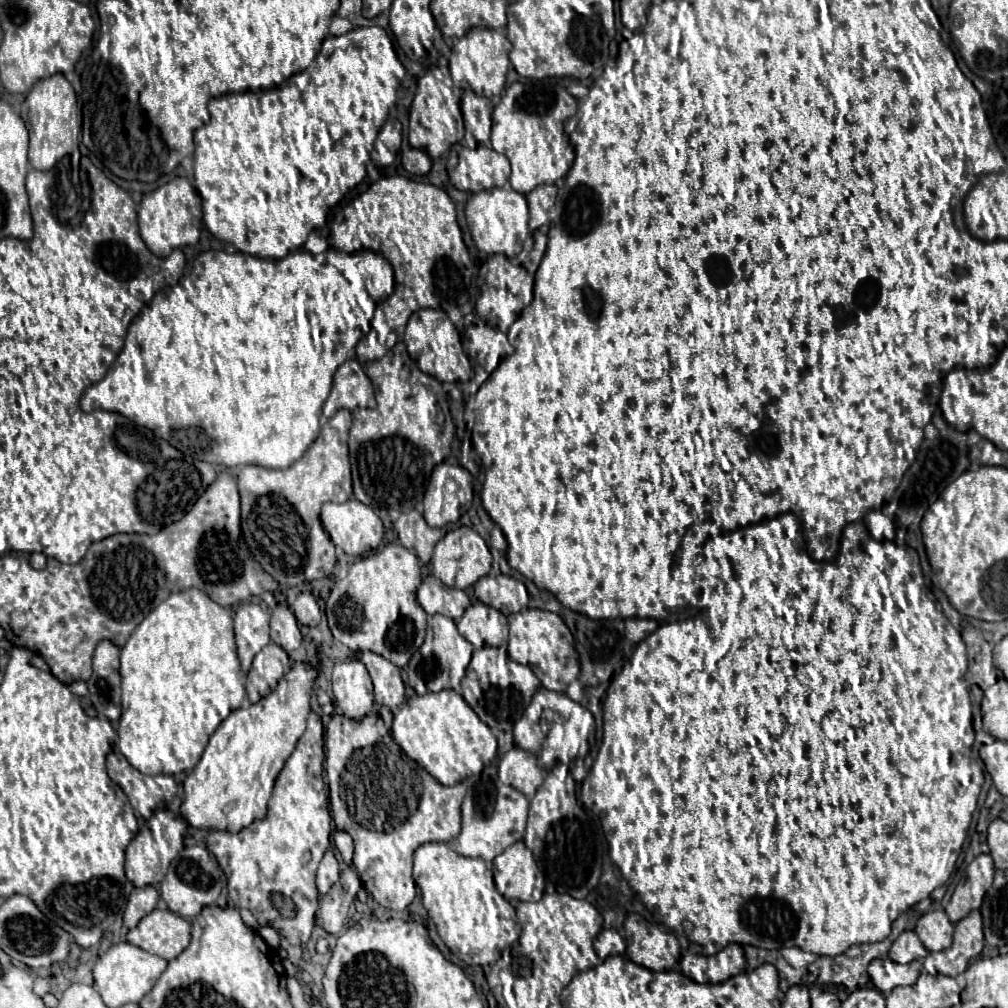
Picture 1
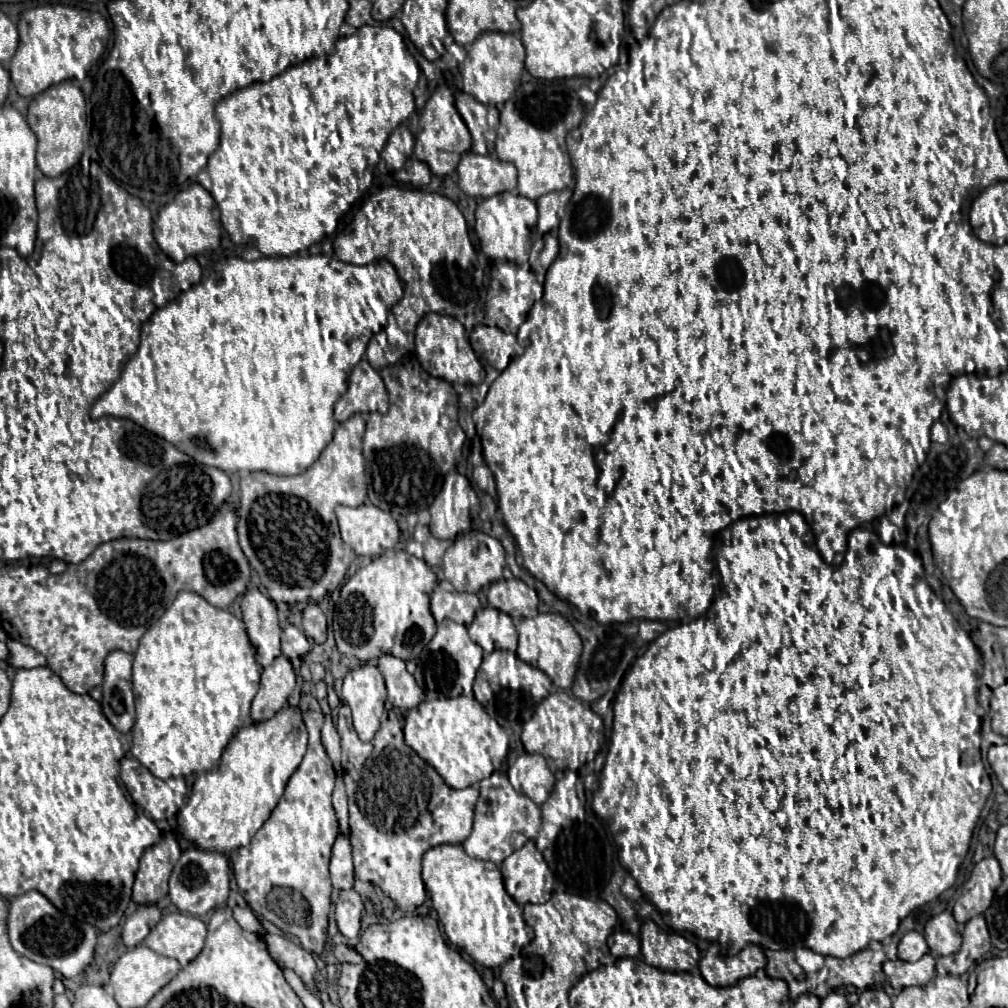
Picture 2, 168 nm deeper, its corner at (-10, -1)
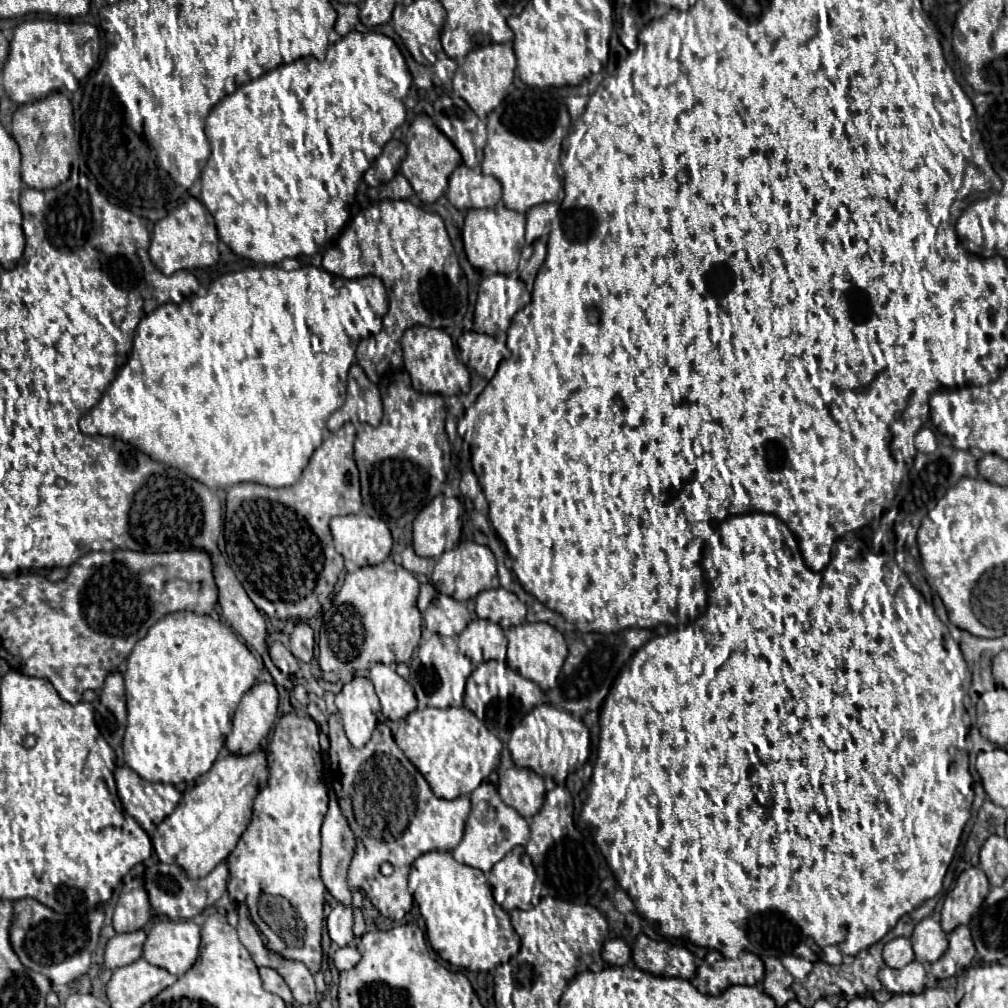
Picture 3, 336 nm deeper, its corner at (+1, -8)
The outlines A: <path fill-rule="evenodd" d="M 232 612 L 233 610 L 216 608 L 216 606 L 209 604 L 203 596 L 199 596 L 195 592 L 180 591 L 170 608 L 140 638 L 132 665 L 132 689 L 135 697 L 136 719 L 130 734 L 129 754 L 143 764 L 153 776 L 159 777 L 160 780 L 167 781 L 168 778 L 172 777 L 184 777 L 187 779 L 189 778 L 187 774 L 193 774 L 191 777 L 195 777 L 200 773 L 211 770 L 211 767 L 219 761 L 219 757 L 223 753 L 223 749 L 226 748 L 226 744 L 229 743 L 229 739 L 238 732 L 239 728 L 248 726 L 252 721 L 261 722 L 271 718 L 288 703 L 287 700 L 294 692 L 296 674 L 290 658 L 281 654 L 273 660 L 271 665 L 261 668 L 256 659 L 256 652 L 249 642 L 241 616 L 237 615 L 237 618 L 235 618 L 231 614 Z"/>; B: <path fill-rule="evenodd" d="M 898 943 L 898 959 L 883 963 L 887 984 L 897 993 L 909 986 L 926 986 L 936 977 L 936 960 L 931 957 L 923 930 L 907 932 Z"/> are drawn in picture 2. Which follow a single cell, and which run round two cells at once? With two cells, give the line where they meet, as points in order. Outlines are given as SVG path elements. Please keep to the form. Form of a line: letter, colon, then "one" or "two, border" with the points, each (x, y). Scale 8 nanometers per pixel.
A: two, border (261, 668), (258, 690), (250, 705), (249, 713), (252, 720)
B: two, border (929, 954), (925, 953), (915, 961), (898, 959)

